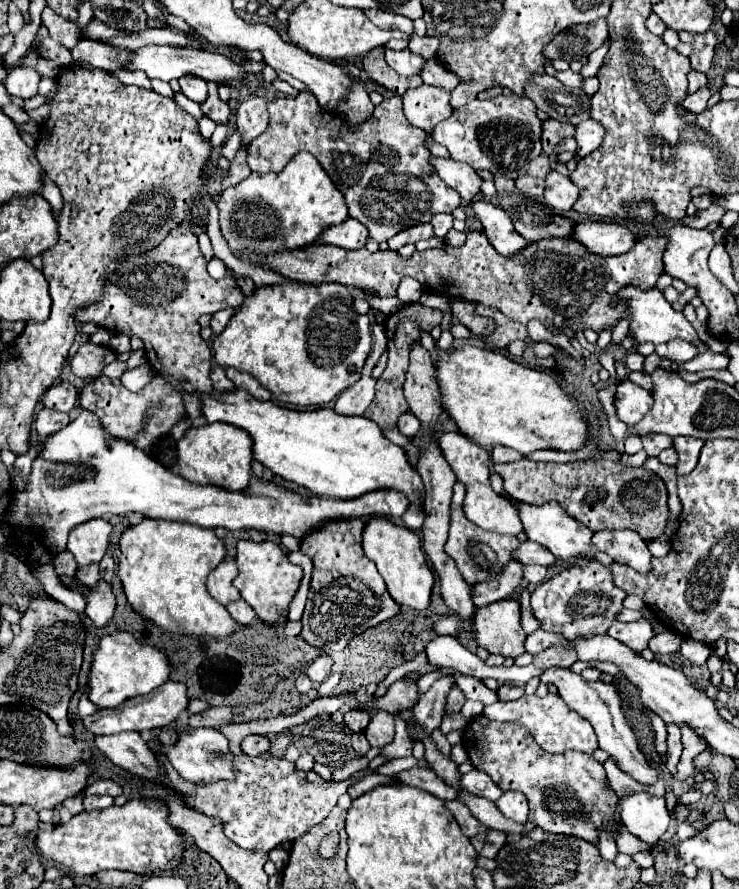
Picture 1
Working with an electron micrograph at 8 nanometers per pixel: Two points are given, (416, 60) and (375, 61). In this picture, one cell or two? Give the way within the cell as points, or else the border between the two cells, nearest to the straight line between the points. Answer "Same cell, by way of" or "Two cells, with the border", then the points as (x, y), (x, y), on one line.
Two cells, with the border (386, 50), (384, 53), (385, 60), (395, 72), (405, 76), (420, 74)

